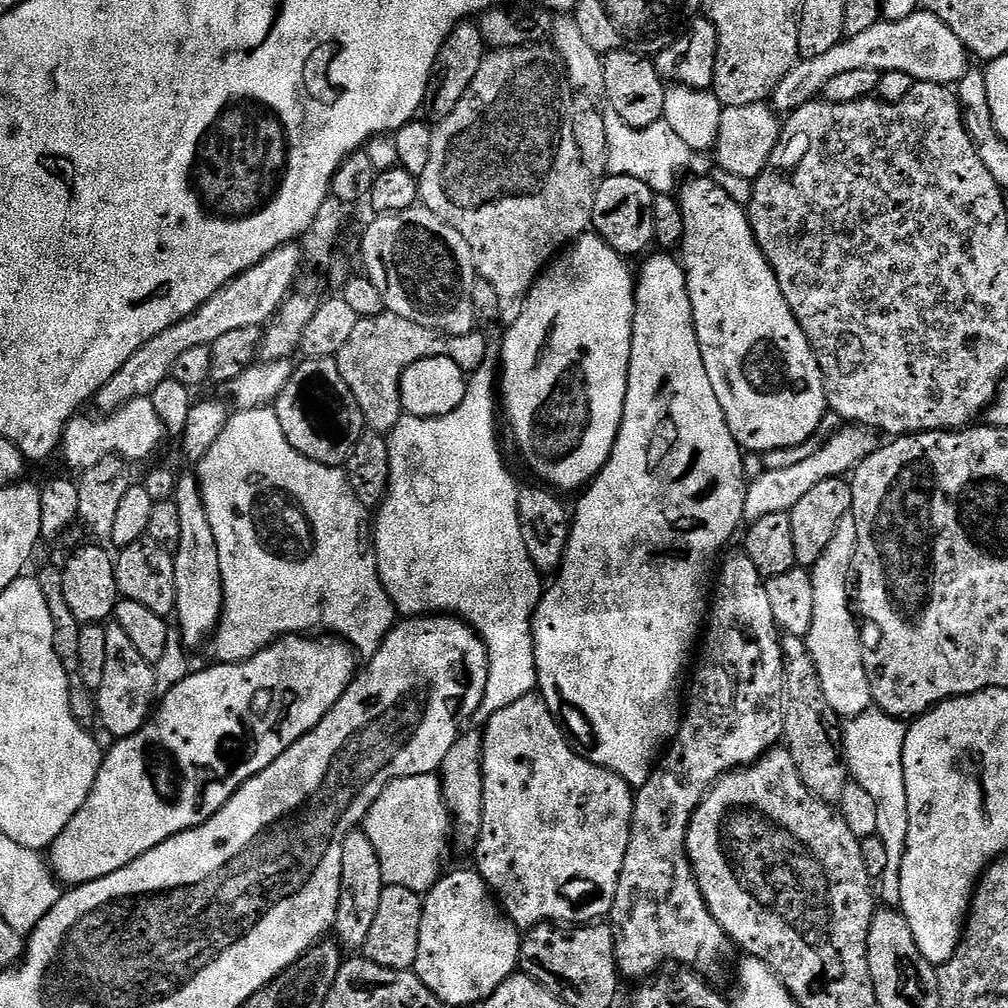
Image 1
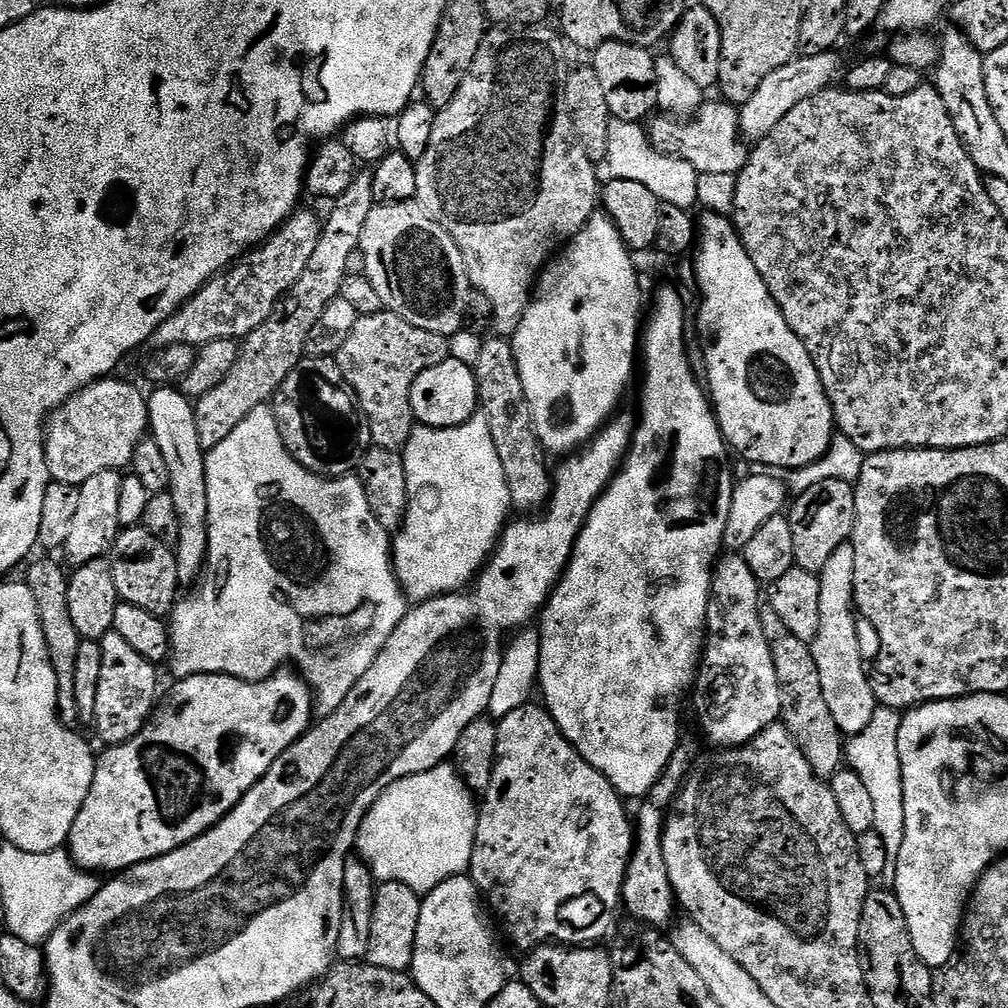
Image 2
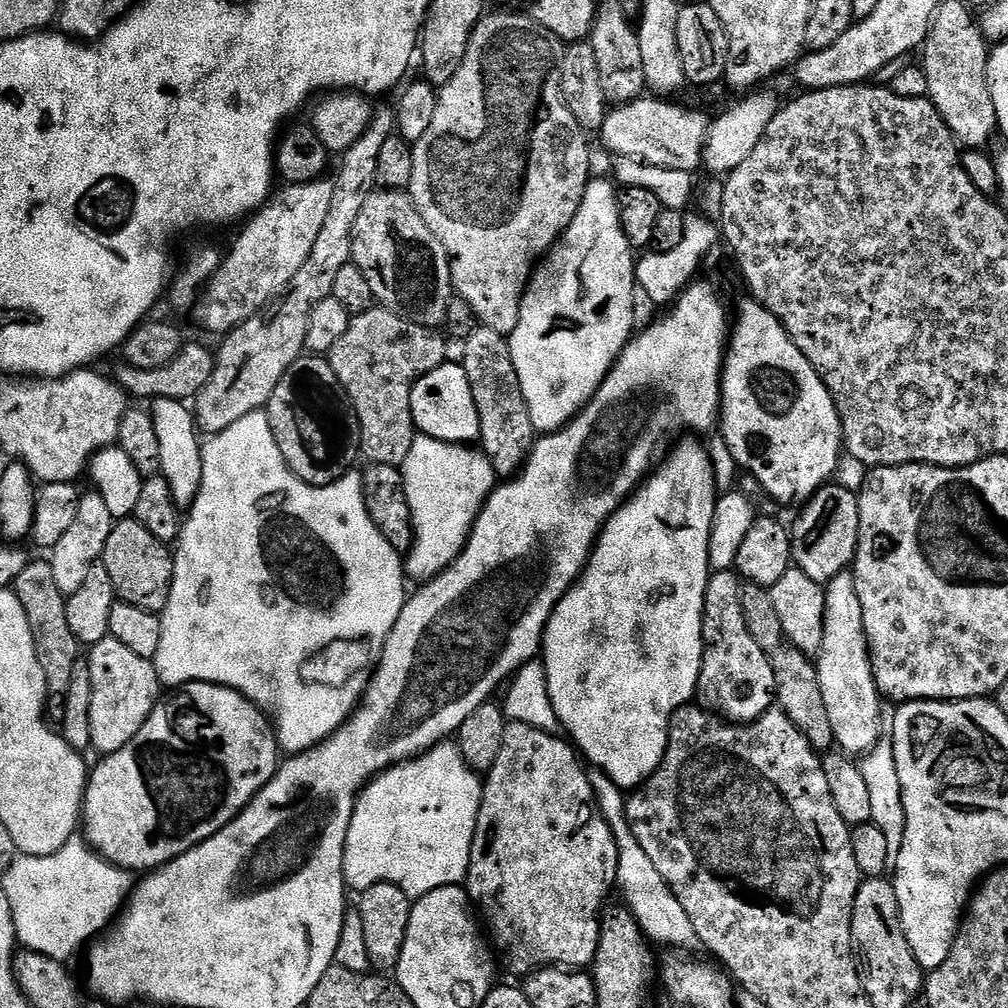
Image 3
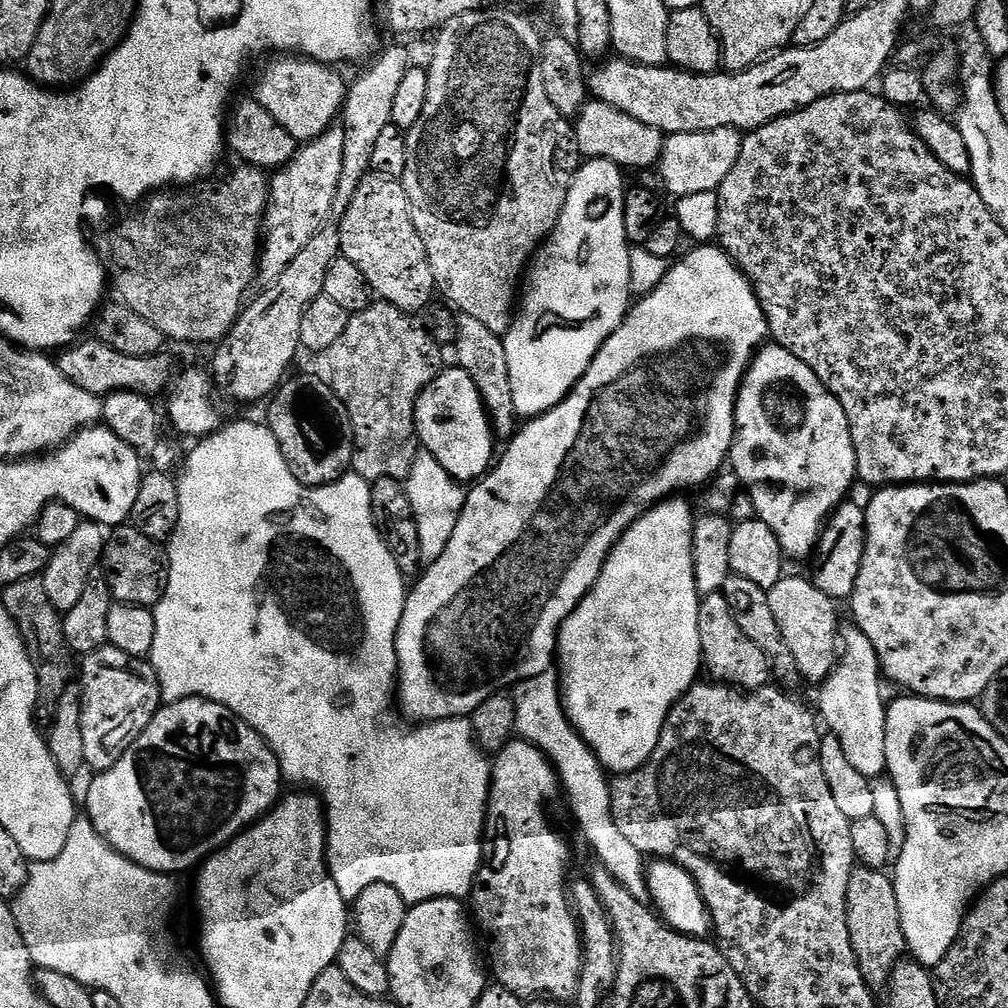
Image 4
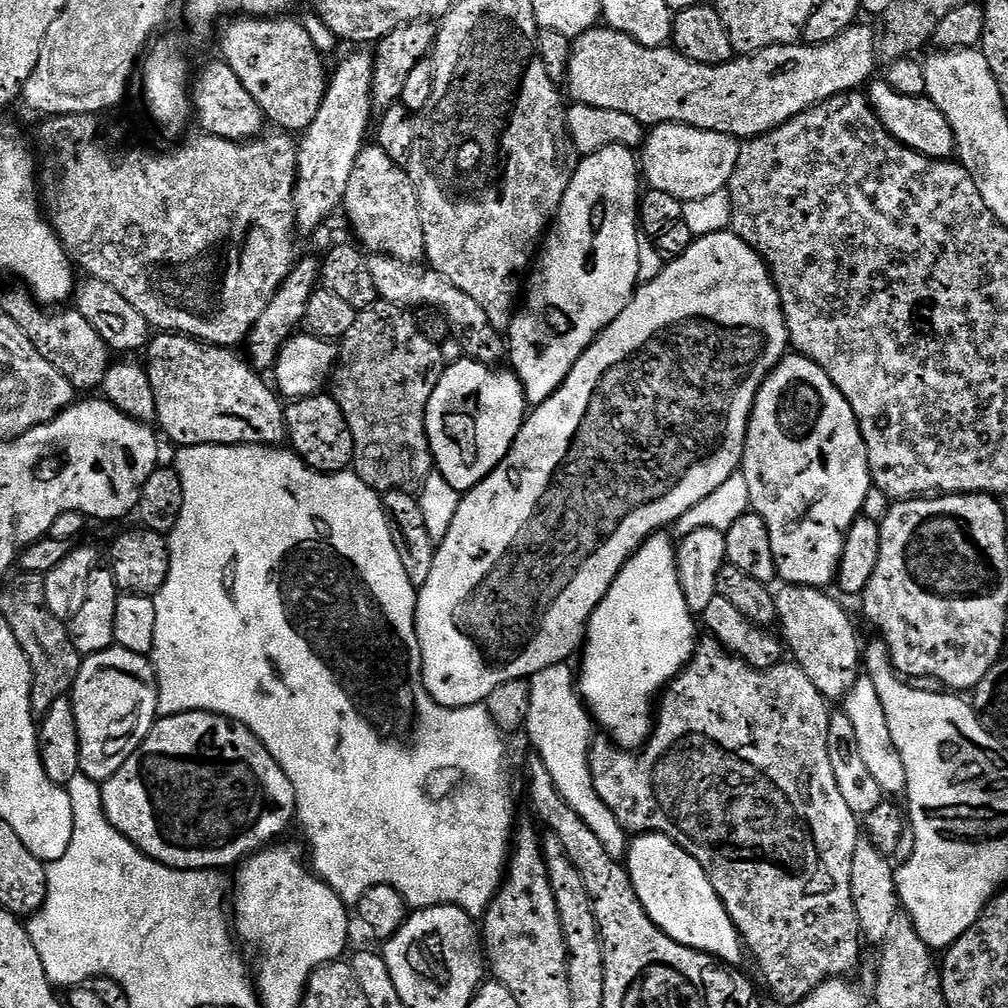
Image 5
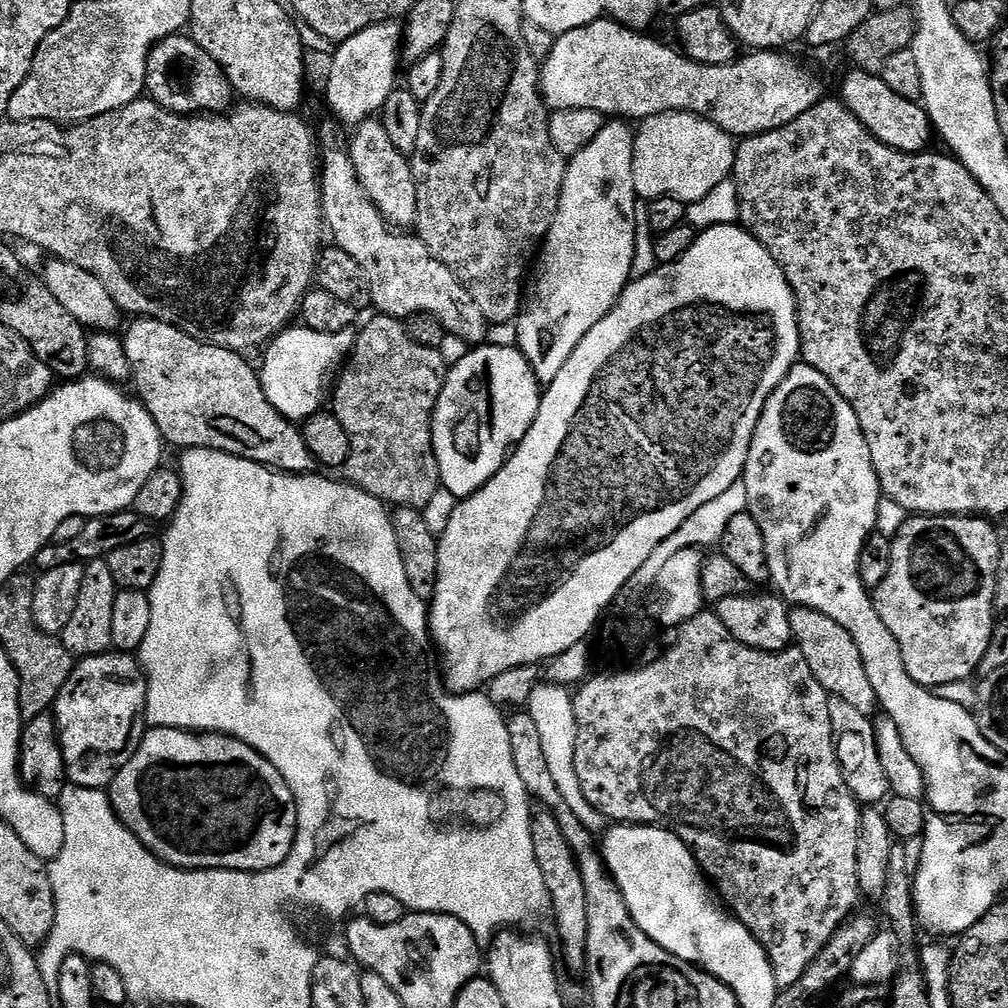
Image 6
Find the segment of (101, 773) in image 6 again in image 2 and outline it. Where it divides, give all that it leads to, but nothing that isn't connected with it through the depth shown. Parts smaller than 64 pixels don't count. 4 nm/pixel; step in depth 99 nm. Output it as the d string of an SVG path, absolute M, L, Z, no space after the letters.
M113 631L107 632L98 643L102 650L102 679L98 682L98 706L96 707L94 729L96 728L97 734L105 740L105 745L111 746L134 738L134 734L142 731L144 725L148 723L148 717L152 715L158 704L158 696L156 700L158 668L146 658L142 658L142 654L138 654L138 650L134 650L134 646L130 646L130 642L126 642L126 638L122 638L122 634Z

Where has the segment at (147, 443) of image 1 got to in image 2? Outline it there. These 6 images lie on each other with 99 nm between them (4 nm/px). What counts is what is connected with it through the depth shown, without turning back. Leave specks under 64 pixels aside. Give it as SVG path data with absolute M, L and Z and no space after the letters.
M116 379L94 381L48 417L44 449L53 480L79 486L102 470L124 470L131 465L138 442L149 431L148 401L134 385Z

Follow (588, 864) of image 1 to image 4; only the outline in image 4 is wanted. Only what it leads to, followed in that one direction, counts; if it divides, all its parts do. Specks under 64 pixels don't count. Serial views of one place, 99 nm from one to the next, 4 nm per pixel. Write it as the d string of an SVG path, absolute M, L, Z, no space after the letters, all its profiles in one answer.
M513 738L501 752L495 753L492 795L488 799L486 851L480 873L476 876L476 884L470 893L470 908L479 931L483 935L485 932L492 943L490 972L495 983L521 998L540 996L545 992L548 996L571 1001L580 988L585 945L582 943L582 929L577 913L570 899L568 844L552 829L548 812L544 809L548 799L556 791L561 791L561 788L562 780L556 765L547 753L531 741Z

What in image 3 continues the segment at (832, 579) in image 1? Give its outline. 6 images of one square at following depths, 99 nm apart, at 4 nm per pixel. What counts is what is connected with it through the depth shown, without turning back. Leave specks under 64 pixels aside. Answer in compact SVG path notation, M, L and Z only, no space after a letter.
M851 571L839 572L826 585L824 593L826 610L824 611L824 638L820 647L820 655L815 657L818 682L822 686L822 699L826 701L826 714L830 714L830 726L834 730L836 744L845 753L867 754L879 745L882 739L880 733L880 704L882 697L876 688L876 675L872 672L872 654L868 650L868 635L864 633L862 622L862 602L858 602L858 586L856 577Z

